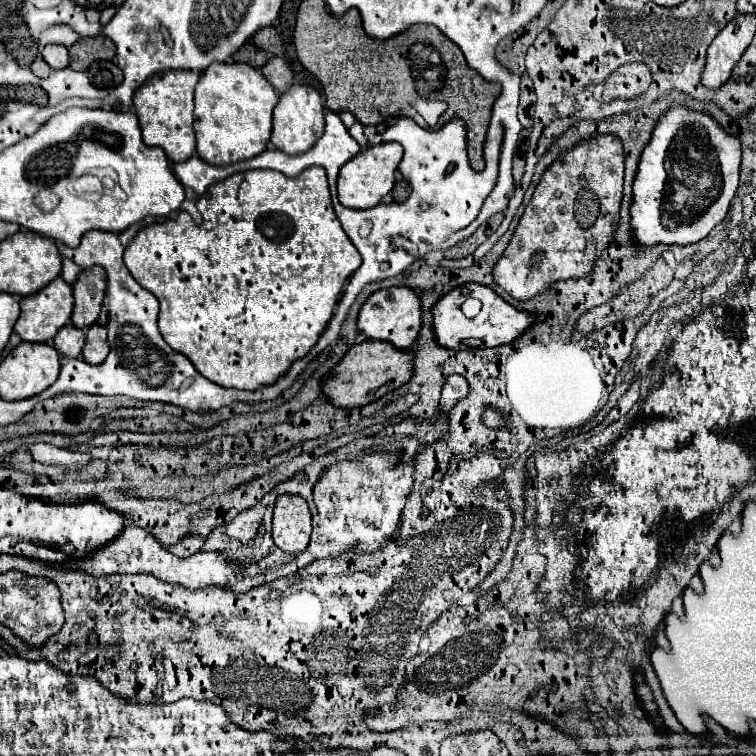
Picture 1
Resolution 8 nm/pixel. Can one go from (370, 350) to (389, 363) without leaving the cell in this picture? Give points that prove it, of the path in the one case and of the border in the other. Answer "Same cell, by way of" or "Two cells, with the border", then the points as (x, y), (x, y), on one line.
Same cell, by way of (380, 355)

